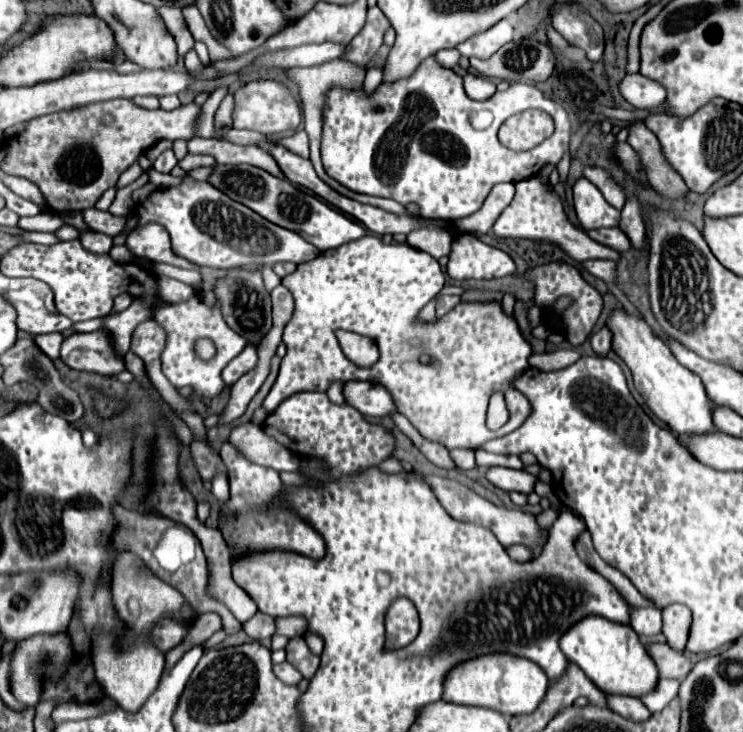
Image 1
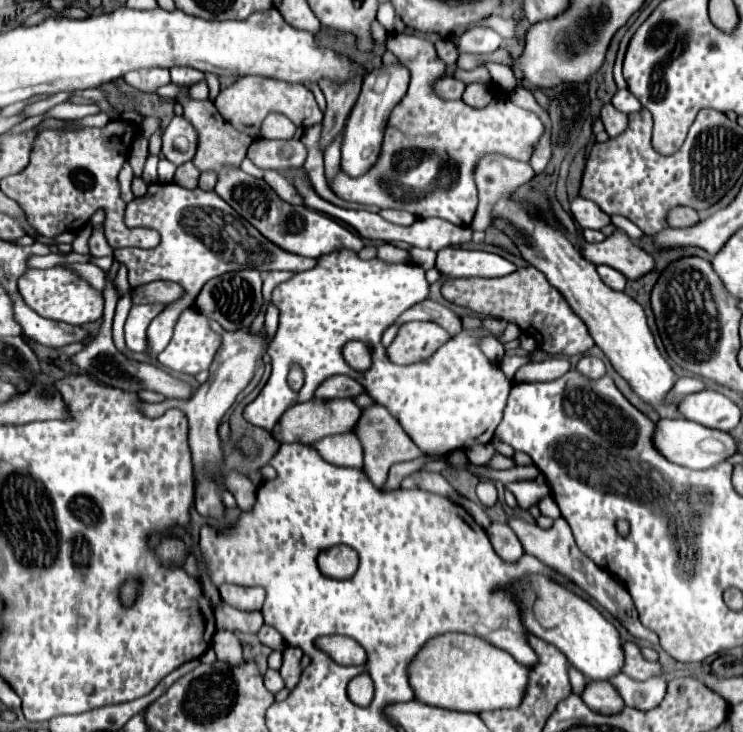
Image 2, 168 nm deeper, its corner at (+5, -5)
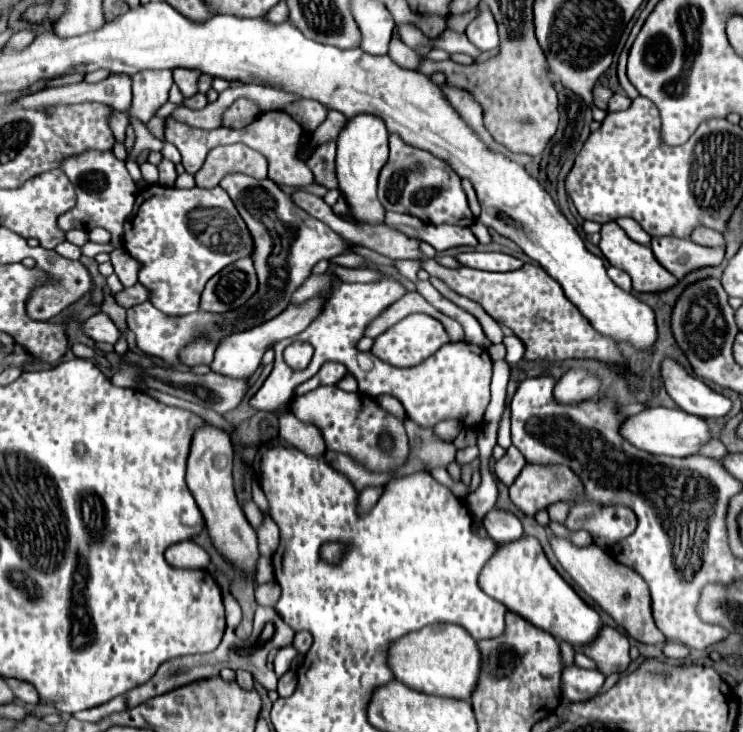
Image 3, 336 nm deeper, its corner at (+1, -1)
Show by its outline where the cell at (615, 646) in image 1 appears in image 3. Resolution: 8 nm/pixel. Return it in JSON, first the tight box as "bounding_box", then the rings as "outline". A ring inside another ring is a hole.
{"bounding_box":[478,537,604,647],"outline":[[[522,537],[512,545],[500,545],[500,553],[492,557],[488,565],[484,565],[478,583],[486,595],[504,603],[510,611],[518,613],[532,625],[548,631],[554,639],[566,641],[574,647],[594,643],[604,627],[598,611],[586,605],[578,593],[556,573],[538,539],[534,537]]]}

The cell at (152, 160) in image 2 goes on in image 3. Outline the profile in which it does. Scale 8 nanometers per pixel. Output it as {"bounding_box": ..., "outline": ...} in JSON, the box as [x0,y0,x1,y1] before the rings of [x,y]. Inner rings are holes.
{"bounding_box":[132,71,172,124],"outline":[[[152,71],[132,75],[132,115],[146,124],[160,105],[168,101],[172,71]]]}

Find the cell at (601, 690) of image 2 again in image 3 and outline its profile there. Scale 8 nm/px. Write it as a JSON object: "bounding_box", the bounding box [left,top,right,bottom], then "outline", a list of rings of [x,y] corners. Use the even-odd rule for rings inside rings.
{"bounding_box":[564,665,604,701],"outline":[[[574,665],[574,669],[564,669],[564,699],[568,701],[588,701],[598,695],[604,685],[604,675],[600,671],[588,671]]]}

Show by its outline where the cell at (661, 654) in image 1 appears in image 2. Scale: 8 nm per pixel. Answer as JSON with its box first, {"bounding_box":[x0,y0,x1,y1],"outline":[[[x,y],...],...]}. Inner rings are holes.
{"bounding_box":[624,641,660,681],"outline":[[[626,641],[624,643],[624,675],[628,675],[630,679],[636,679],[636,681],[644,681],[648,677],[660,675],[660,665],[646,661],[642,657],[640,649],[634,643]]]}

